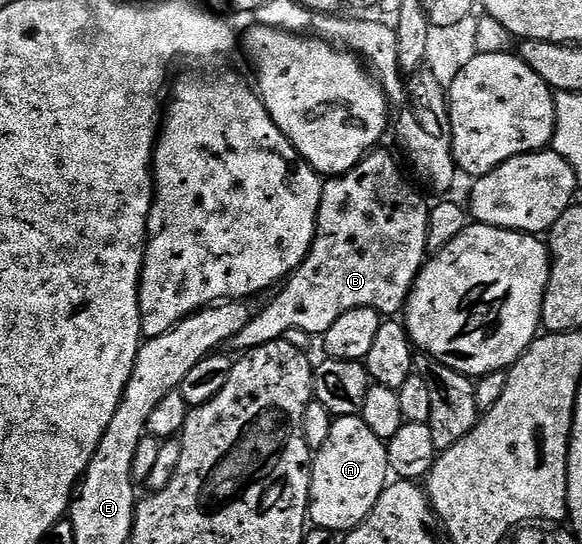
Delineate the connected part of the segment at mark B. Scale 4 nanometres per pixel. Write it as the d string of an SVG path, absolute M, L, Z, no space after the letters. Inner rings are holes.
M382 150L371 151L350 171L327 178L323 182L322 200L318 210L318 232L314 234L310 253L297 271L285 280L281 288L283 291L259 315L257 312L250 318L248 325L244 325L240 333L236 333L232 347L238 353L248 352L253 347L268 345L289 336L289 331L303 331L306 335L321 337L326 334L332 321L336 321L336 317L344 317L348 309L371 307L383 317L394 317L405 308L418 271L428 258L426 238L431 204L425 203L421 193L417 191L419 188L406 180L401 165Z

